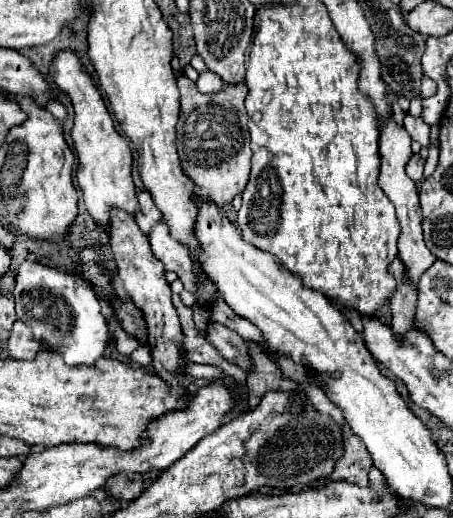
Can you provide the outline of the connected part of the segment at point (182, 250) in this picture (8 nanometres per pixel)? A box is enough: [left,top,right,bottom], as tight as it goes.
[148,219,198,295]

